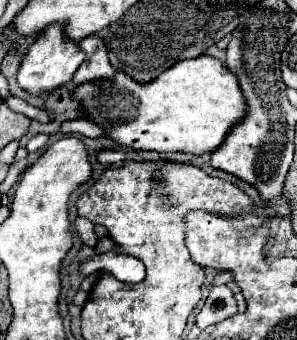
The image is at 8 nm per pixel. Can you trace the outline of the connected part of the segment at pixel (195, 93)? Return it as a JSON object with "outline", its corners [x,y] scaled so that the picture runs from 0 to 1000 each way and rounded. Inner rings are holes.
{"outline":[[[673,162],[579,191],[519,244],[458,244],[391,209],[377,232],[269,244],[242,262],[276,303],[283,350],[350,379],[357,403],[438,438],[694,450],[741,432],[768,379],[828,332],[801,232],[727,168]]]}

